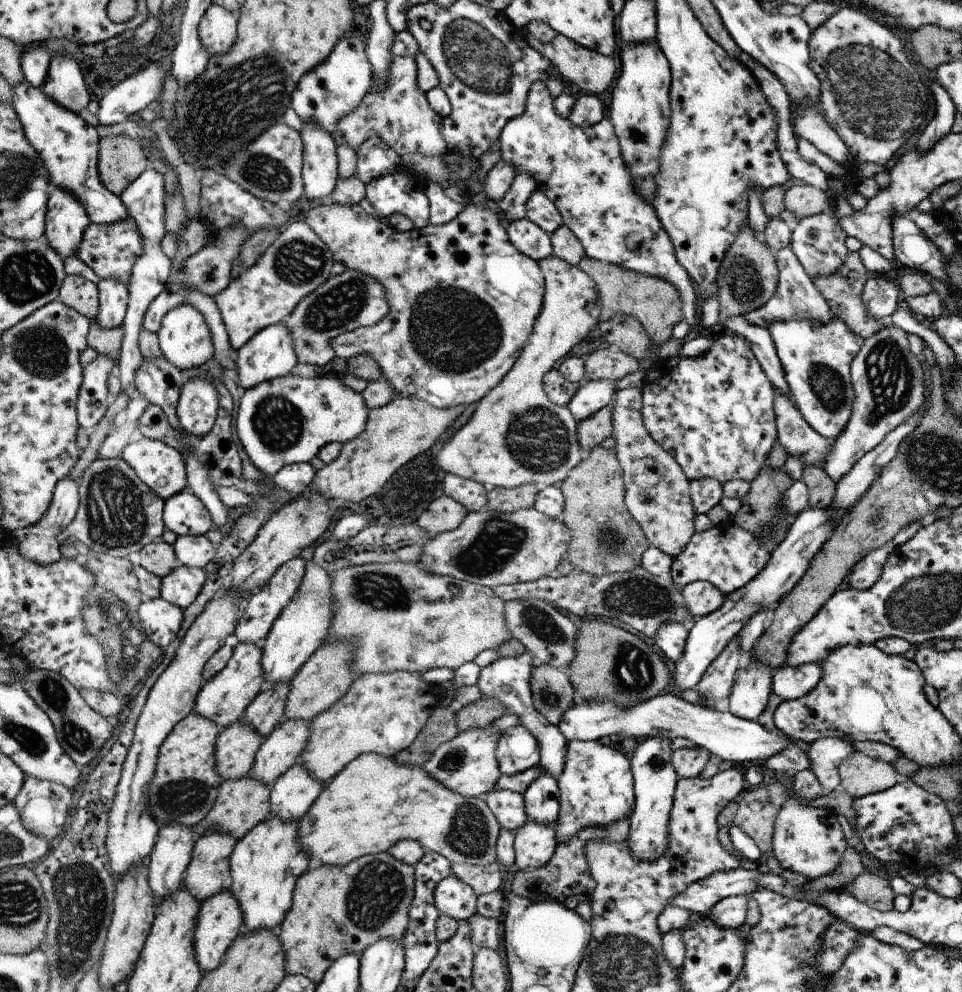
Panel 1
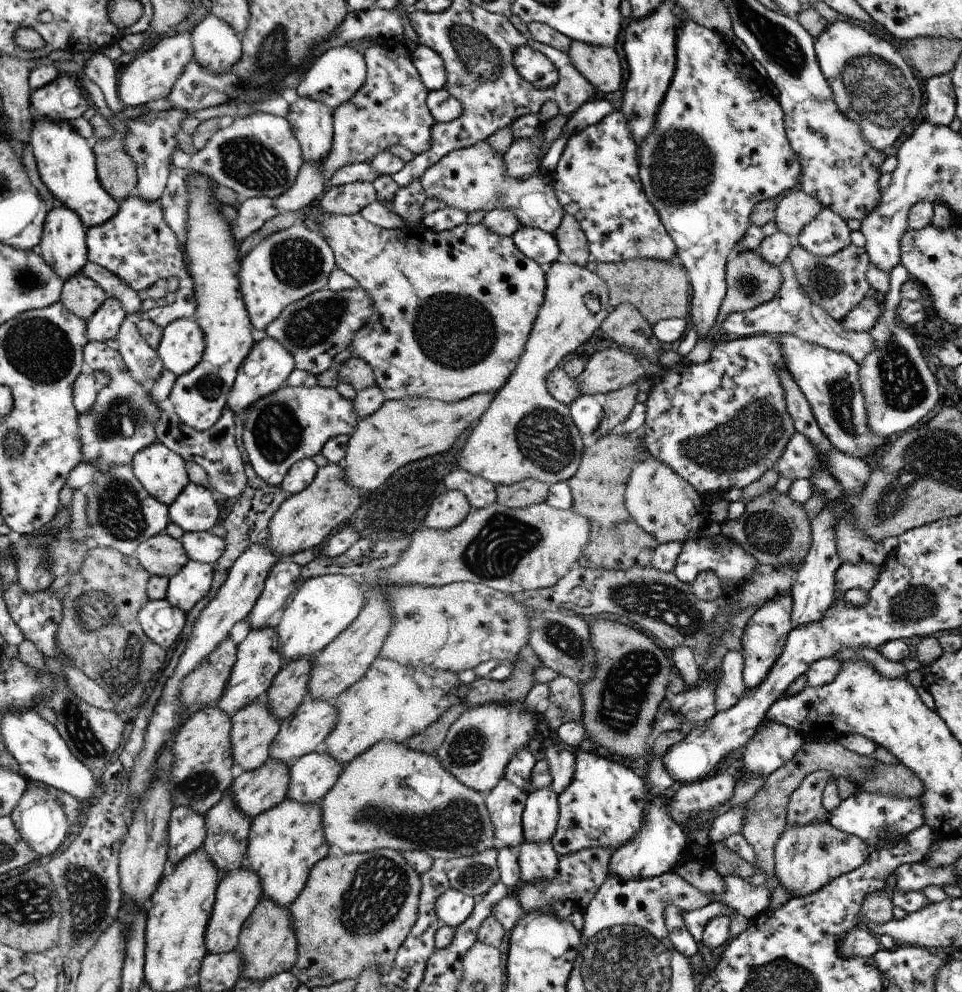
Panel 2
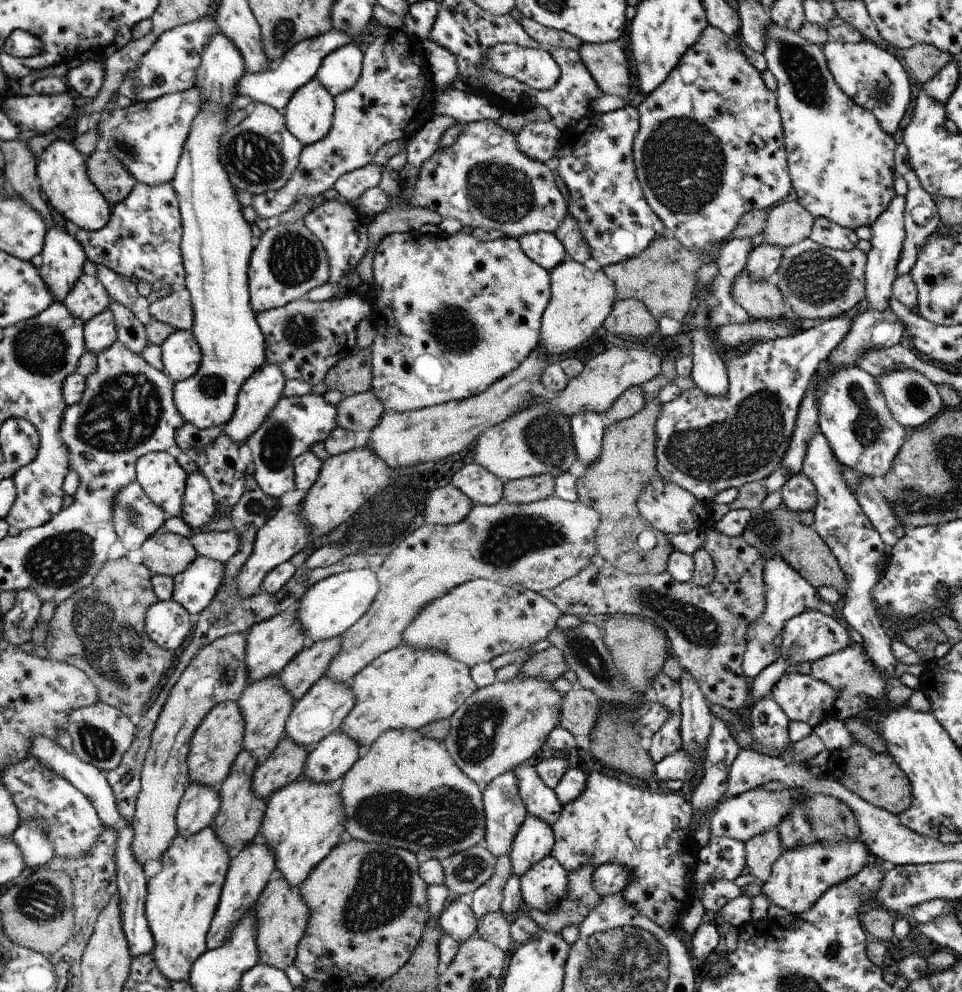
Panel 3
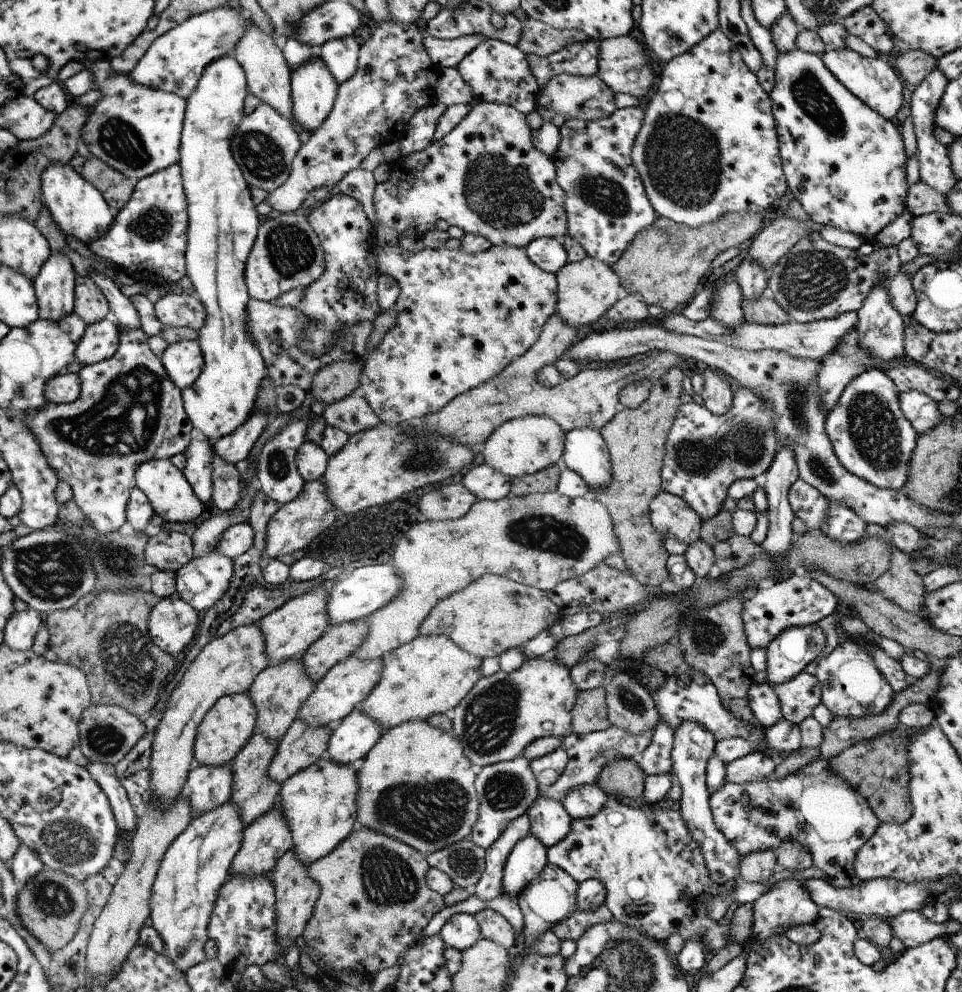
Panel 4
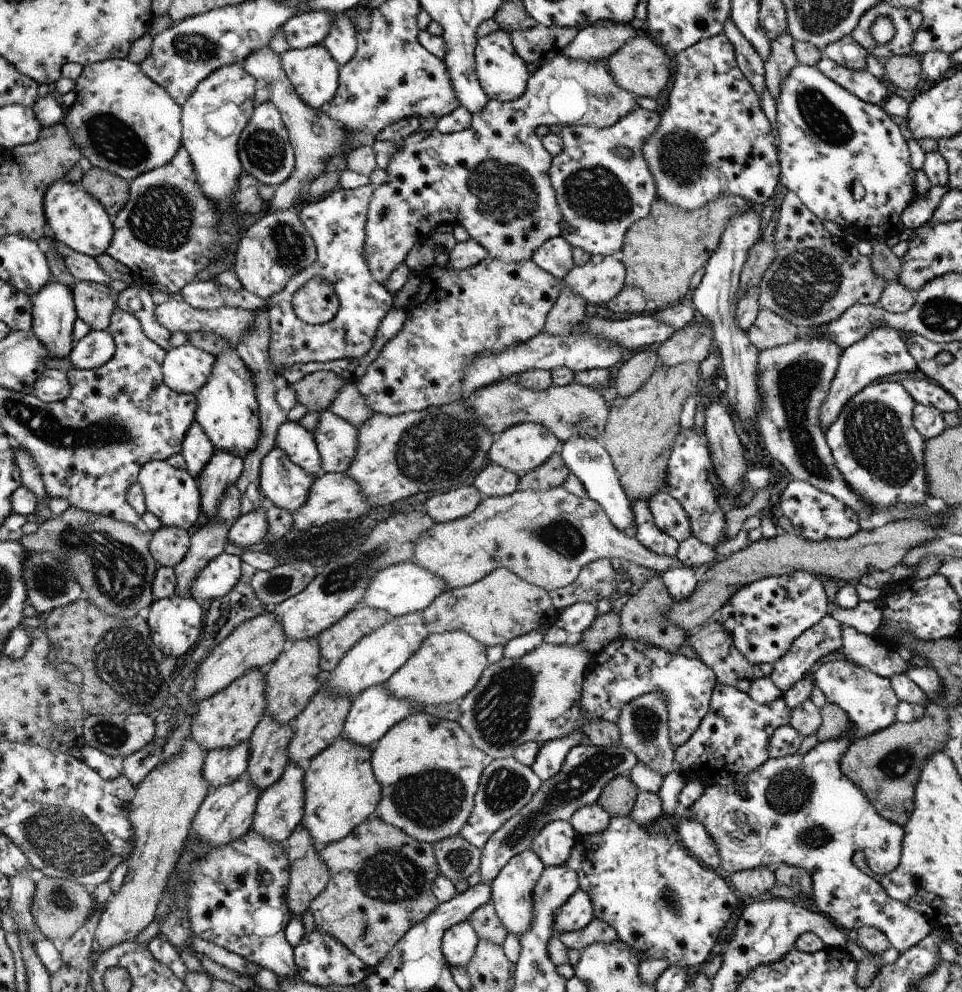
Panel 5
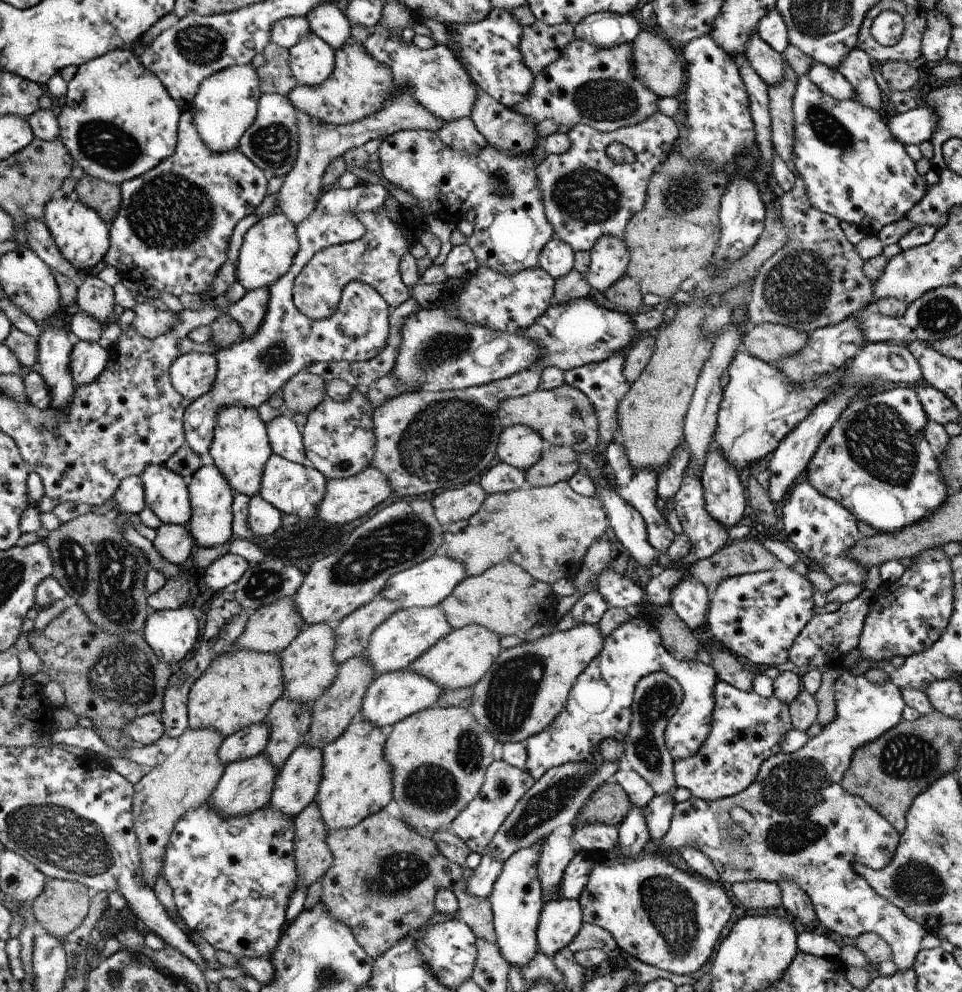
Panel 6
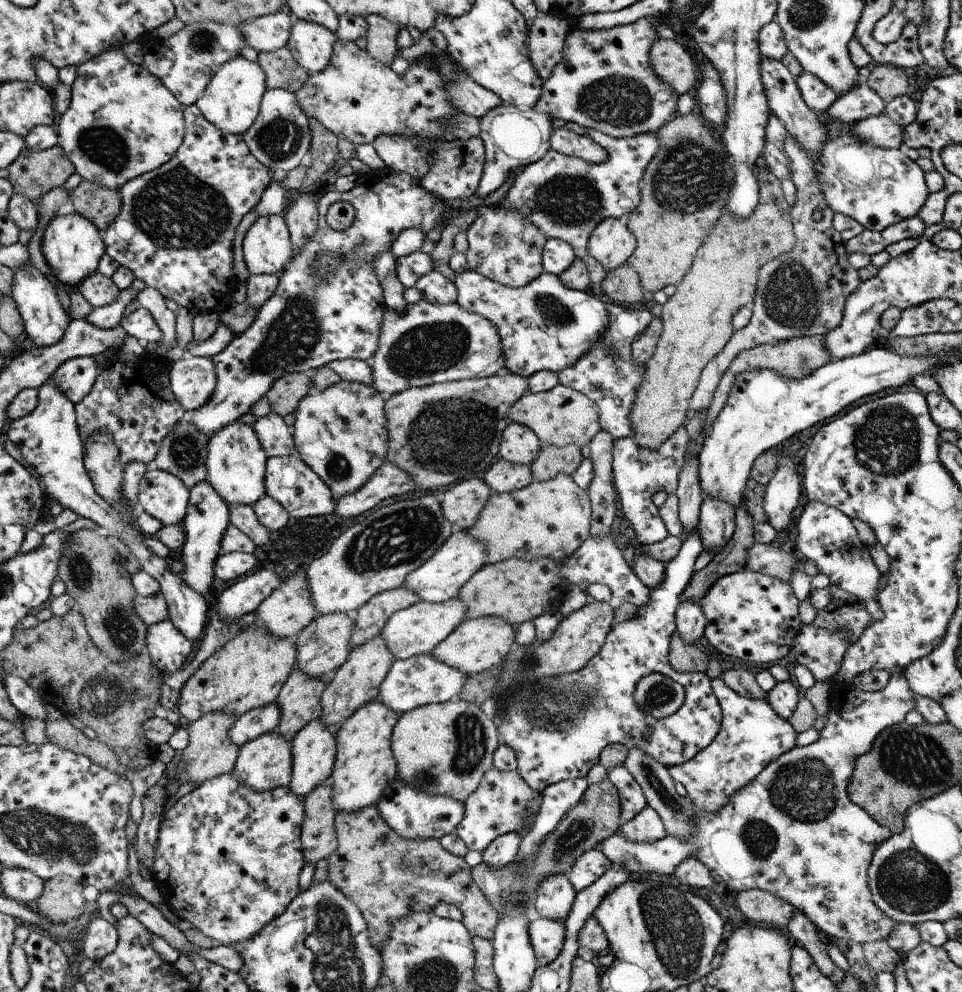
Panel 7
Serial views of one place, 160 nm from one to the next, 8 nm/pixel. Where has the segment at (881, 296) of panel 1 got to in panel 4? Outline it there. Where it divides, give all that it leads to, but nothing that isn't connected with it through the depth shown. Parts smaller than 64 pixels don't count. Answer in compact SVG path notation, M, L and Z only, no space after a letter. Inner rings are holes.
M734 387L732 406L723 415L712 414L694 401L682 403L666 437L661 490L683 498L703 522L721 511L732 482L766 472L779 449L771 409L754 391Z

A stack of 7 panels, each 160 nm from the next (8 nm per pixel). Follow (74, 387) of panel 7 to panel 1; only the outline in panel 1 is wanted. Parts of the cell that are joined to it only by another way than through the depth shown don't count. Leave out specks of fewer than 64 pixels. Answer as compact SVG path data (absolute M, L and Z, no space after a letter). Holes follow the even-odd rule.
M116 278L100 279L100 309L95 320L102 328L114 329L121 327L129 307L129 288L126 282Z

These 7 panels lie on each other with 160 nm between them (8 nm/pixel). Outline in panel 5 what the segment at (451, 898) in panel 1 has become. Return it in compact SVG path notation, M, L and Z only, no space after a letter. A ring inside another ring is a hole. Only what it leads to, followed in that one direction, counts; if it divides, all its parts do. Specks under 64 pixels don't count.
M472 921L459 922L445 933L444 940L441 942L441 951L451 968L466 968L474 956L478 941Z

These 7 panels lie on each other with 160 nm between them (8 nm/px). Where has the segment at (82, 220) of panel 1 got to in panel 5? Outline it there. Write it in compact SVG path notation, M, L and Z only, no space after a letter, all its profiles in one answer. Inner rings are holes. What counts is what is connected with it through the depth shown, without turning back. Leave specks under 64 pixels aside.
M52 279L32 298L32 331L49 351L50 358L66 358L72 350L72 326L79 318L72 293L65 284Z

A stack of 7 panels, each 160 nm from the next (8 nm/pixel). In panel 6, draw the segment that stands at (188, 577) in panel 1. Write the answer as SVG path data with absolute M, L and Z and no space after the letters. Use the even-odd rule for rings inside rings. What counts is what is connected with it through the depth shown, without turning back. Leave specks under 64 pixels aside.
M224 554L202 572L204 582L211 590L228 590L245 576L249 566L248 562L239 555Z

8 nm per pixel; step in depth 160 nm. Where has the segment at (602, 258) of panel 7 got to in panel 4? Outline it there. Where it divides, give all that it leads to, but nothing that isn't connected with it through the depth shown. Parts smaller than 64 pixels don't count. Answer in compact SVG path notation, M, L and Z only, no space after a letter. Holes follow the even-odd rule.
M587 256L584 261L566 264L556 275L559 288L557 313L576 330L583 324L597 321L617 300L621 299L621 280L618 280L617 271L600 259Z

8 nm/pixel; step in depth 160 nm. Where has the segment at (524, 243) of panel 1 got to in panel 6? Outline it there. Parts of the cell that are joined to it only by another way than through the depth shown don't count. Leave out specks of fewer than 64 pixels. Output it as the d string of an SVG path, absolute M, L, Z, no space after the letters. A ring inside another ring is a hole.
M557 236L542 250L540 267L555 280L570 274L576 265L576 252Z

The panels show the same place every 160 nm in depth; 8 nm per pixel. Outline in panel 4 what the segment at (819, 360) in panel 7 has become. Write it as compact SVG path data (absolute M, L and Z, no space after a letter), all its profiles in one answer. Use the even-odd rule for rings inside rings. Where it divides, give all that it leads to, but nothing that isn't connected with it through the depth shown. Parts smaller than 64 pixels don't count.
M762 296L755 301L743 300L745 320L748 323L757 325L783 325L790 317L788 313L773 299L766 299Z

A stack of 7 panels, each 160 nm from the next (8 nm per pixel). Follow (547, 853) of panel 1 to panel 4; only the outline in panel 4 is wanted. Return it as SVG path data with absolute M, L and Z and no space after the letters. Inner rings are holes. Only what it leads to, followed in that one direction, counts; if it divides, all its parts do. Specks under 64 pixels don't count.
M548 864L546 869L518 896L517 903L523 914L523 936L525 945L525 956L534 952L528 946L533 943L541 934L548 932L551 928L568 918L577 909L577 888L576 882L570 874L559 866Z

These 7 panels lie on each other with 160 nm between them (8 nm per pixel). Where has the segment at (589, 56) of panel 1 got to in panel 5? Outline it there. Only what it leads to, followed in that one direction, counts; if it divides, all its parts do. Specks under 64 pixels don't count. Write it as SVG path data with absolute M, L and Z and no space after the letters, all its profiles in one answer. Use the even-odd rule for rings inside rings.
M634 37L625 45L622 45L610 58L606 59L610 66L611 74L614 80L618 82L623 89L632 92L637 97L648 97L656 99L662 90L670 87L673 78L673 69L671 61L662 45L654 42L652 38Z

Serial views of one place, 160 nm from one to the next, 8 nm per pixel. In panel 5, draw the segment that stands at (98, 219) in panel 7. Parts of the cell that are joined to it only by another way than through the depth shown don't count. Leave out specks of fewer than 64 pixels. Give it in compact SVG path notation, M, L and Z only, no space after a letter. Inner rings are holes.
M100 167L88 170L80 185L101 202L111 218L120 213L129 200L129 181Z

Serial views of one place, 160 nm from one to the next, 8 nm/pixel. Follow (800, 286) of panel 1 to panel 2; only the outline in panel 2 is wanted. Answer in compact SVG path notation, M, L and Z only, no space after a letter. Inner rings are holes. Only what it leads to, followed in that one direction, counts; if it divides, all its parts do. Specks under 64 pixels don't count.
M789 259L782 262L780 266L780 270L782 270L782 285L771 302L745 312L730 314L722 322L721 328L726 330L728 334L734 334L734 336L741 338L753 335L782 336L790 334L800 338L800 340L820 344L825 348L836 350L836 352L848 354L857 364L860 364L874 350L872 336L868 332L844 330L844 326L838 320L834 320L824 308L820 308L818 304L811 303L806 292L800 288L791 264L792 262Z

